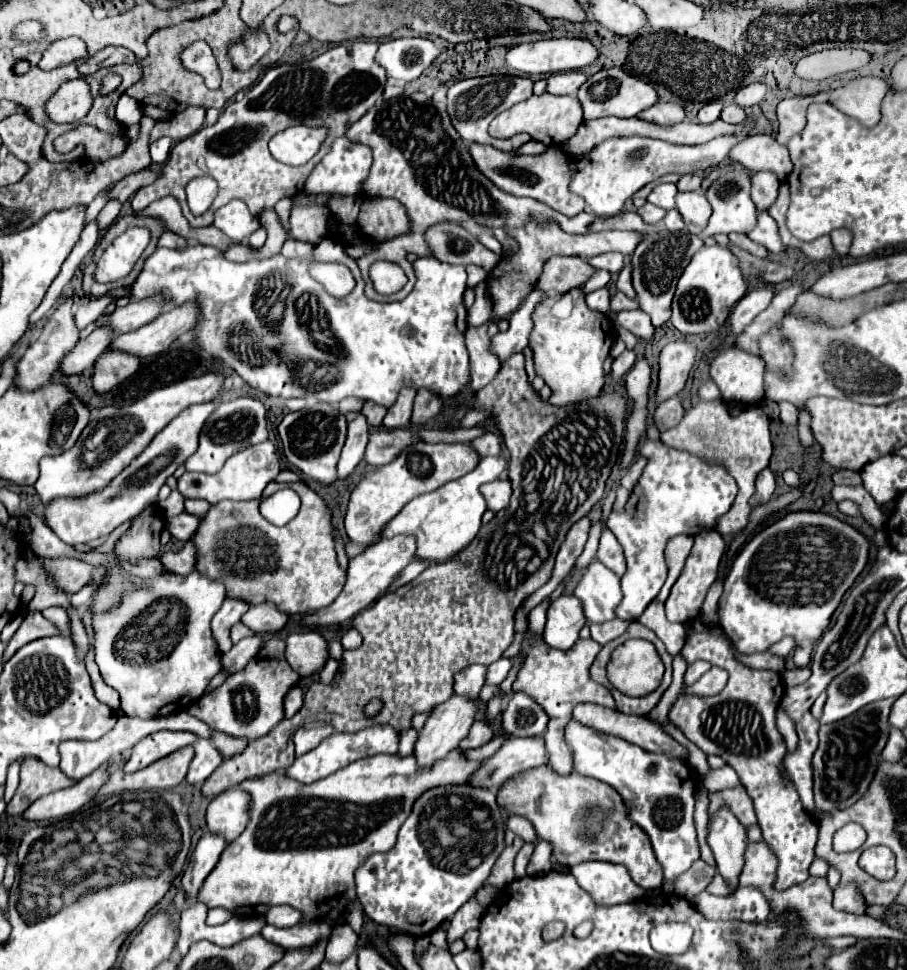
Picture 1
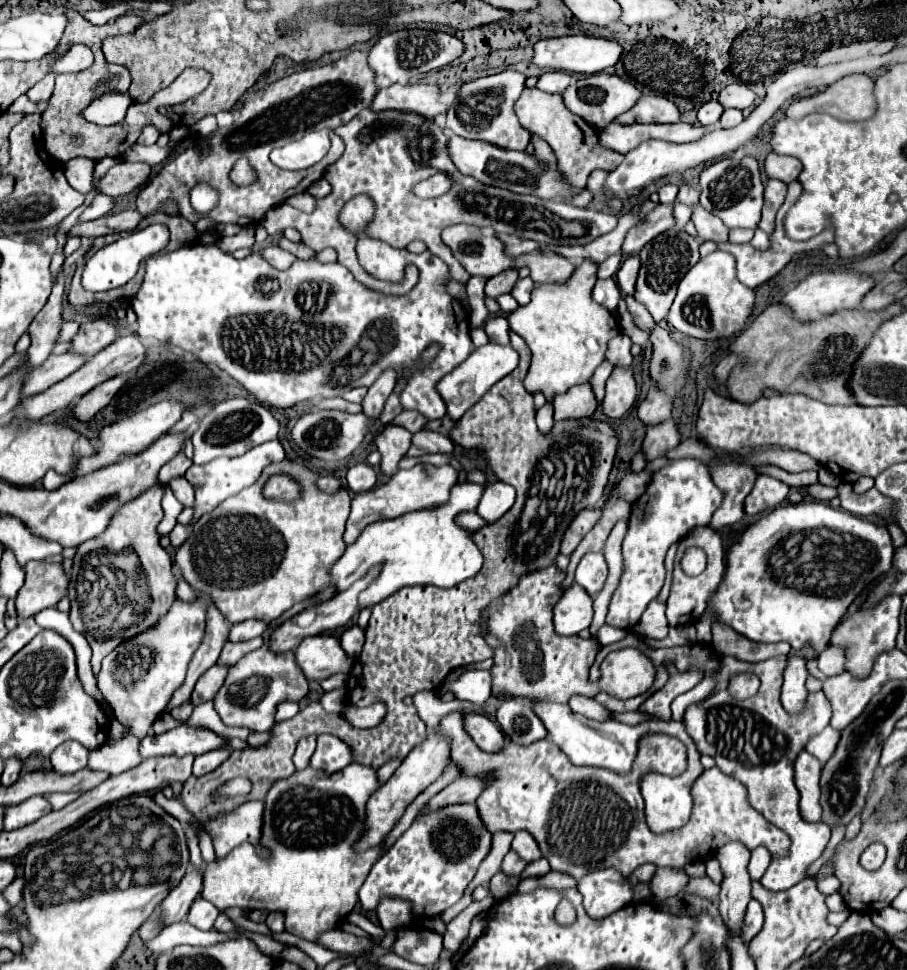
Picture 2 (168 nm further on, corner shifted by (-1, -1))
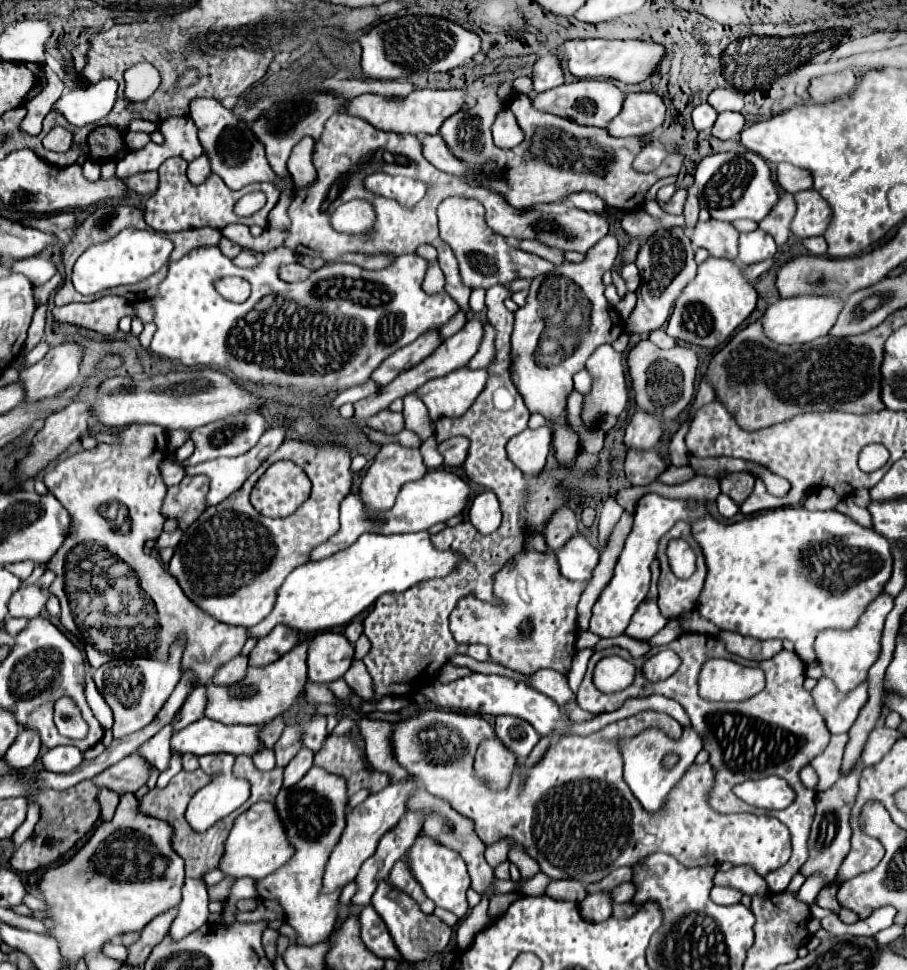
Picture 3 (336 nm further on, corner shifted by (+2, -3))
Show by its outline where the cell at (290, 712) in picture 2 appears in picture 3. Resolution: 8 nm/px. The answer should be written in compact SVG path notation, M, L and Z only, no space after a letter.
M279 715L279 717L275 717L271 723L263 725L263 729L259 731L259 741L261 741L265 747L273 749L273 745L275 745L277 739L281 737L283 729L285 729L285 719Z

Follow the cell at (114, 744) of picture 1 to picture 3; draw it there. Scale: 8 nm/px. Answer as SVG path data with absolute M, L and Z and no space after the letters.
M67 745L67 747L53 747L53 749L49 749L43 755L41 761L43 761L43 767L47 771L67 773L67 771L75 769L83 761L83 755L81 755L81 751L77 747Z

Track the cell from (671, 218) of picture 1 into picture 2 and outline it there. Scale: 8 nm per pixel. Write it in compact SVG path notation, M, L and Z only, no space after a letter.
M676 203L676 211L674 211L674 215L676 215L676 221L678 221L678 229L682 229L684 225L686 225L686 221L691 219L692 208L686 207L686 205L682 205L682 203Z

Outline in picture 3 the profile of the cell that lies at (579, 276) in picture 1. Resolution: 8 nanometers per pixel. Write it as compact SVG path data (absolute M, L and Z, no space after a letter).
M449 197L445 199L439 209L439 231L441 239L453 249L457 261L461 279L467 287L483 287L489 289L499 283L511 283L513 279L533 279L537 275L545 275L555 269L551 261L545 261L543 257L525 253L513 245L509 245L501 235L495 235L483 221L483 205L475 199L463 199L463 197Z

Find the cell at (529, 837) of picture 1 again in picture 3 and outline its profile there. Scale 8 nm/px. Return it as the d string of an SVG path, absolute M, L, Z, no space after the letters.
M511 849L511 851L509 851L509 861L519 867L521 877L525 877L525 879L531 877L531 875L535 875L535 873L539 871L537 861L533 861L533 857L529 857L529 855L525 853L525 849Z

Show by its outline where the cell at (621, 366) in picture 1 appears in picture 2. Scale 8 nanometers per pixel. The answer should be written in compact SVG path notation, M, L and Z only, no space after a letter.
M614 369L606 383L604 413L610 419L620 419L636 401L636 381L632 369Z

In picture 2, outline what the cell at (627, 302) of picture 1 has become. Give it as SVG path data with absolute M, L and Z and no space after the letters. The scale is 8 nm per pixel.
M626 297L626 305L628 305L628 311L632 313L634 323L636 323L638 329L642 329L642 331L646 331L646 333L650 333L650 331L656 329L656 321L654 321L652 315L648 313L648 309L644 309L634 297Z

